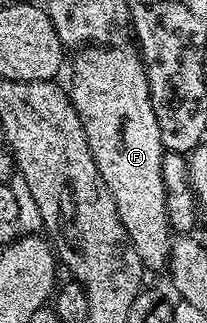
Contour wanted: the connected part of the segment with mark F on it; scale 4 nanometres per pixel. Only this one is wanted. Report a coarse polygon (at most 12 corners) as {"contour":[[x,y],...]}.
{"contour":[[136,45],[74,53],[73,107],[146,271],[175,237]]}

